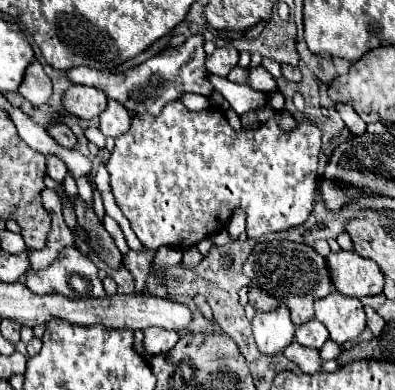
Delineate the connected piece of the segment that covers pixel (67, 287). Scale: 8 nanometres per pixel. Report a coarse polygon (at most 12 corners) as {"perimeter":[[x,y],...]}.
{"perimeter":[[74,246],[44,272],[26,272],[38,294],[104,298],[96,264]]}

